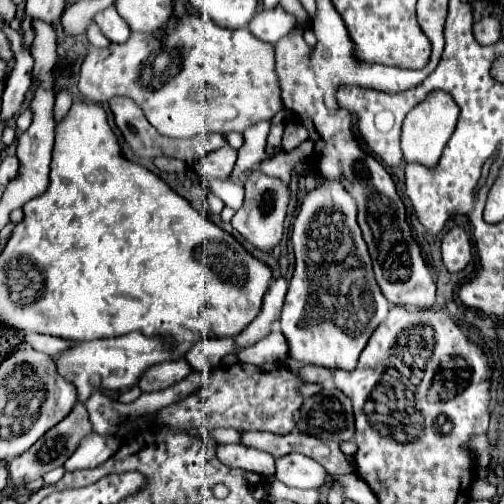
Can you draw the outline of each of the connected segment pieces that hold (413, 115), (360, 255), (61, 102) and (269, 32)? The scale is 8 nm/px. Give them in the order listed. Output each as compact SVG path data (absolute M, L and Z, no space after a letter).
M431 91L415 109L411 109L403 121L401 131L401 149L407 163L421 163L425 167L435 167L447 145L449 137L455 131L455 123L459 117L459 105L455 105L453 97L443 91Z
M327 183L311 191L293 225L293 247L295 247L295 273L289 283L281 313L281 331L289 345L289 357L301 363L321 365L327 369L351 371L357 365L359 353L367 345L371 333L385 321L389 301L383 297L371 267L367 245L357 225L357 205L353 197L339 183Z
M61 91L57 97L55 97L55 105L53 105L53 117L55 117L55 123L63 121L69 113L69 107L71 107L71 95Z
M283 7L275 9L259 9L251 19L249 31L259 37L259 41L275 45L283 35L287 35L295 27L295 17L283 11Z

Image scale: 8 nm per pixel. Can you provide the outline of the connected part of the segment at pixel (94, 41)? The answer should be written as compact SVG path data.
M90 23L87 28L87 39L90 44L96 47L107 47L110 41L101 33L99 27L94 23Z

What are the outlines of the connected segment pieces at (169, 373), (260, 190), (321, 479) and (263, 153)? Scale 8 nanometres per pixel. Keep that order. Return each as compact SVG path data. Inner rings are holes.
M183 359L165 361L161 365L153 365L151 369L147 369L147 373L139 381L139 389L145 393L161 391L161 389L167 389L167 387L179 383L189 373L191 373L191 365L187 365L187 361L183 361Z
M255 169L245 179L245 201L241 209L233 215L231 225L245 241L249 241L261 251L269 251L283 237L283 219L287 213L287 203L289 203L289 187L281 179L267 177Z
M291 453L275 459L275 467L275 477L297 489L321 489L329 479L329 473L323 469L323 465L301 453Z
M265 119L265 121L259 121L257 125L249 127L245 133L243 133L243 145L239 149L241 157L237 159L237 165L235 165L235 171L231 175L231 179L239 179L239 175L245 171L245 169L253 169L257 163L261 163L261 159L267 157L267 133L271 129L271 119Z

